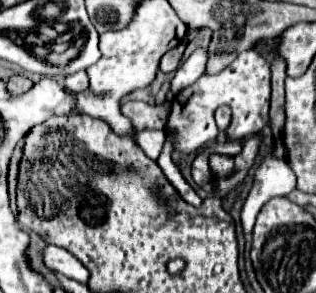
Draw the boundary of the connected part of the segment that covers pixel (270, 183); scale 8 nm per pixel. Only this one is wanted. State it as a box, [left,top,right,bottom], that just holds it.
[241,141,295,235]

